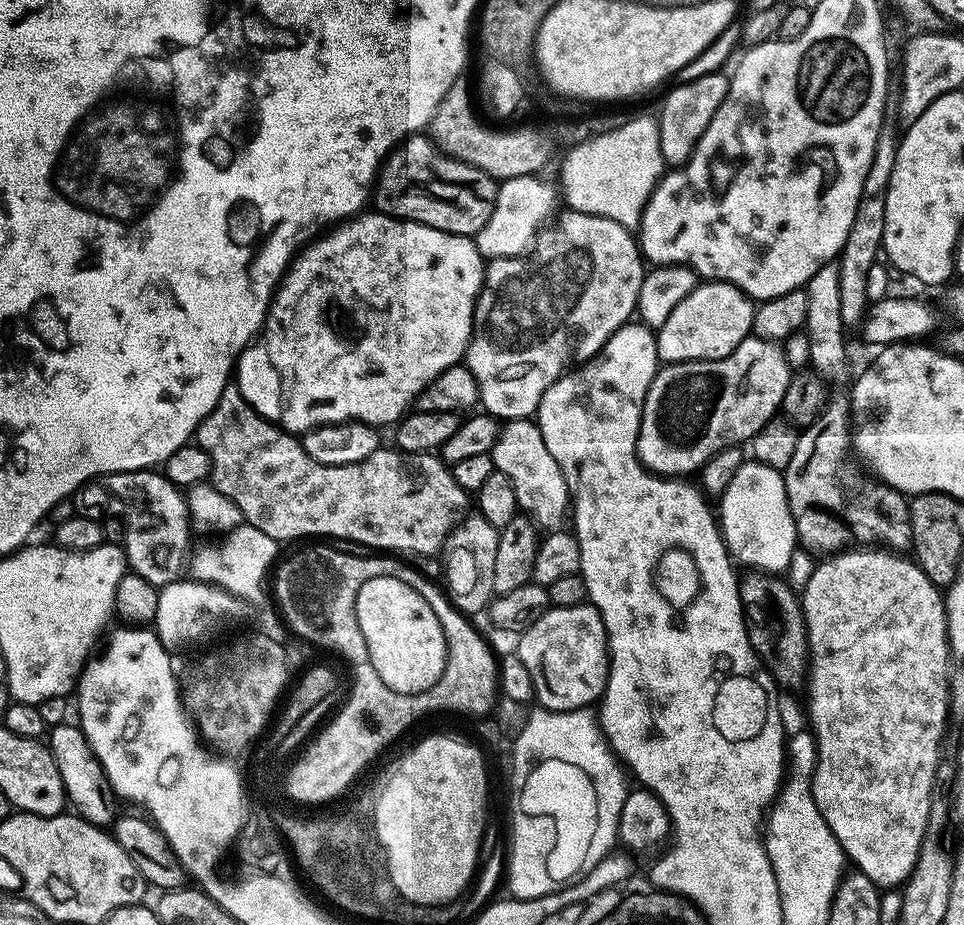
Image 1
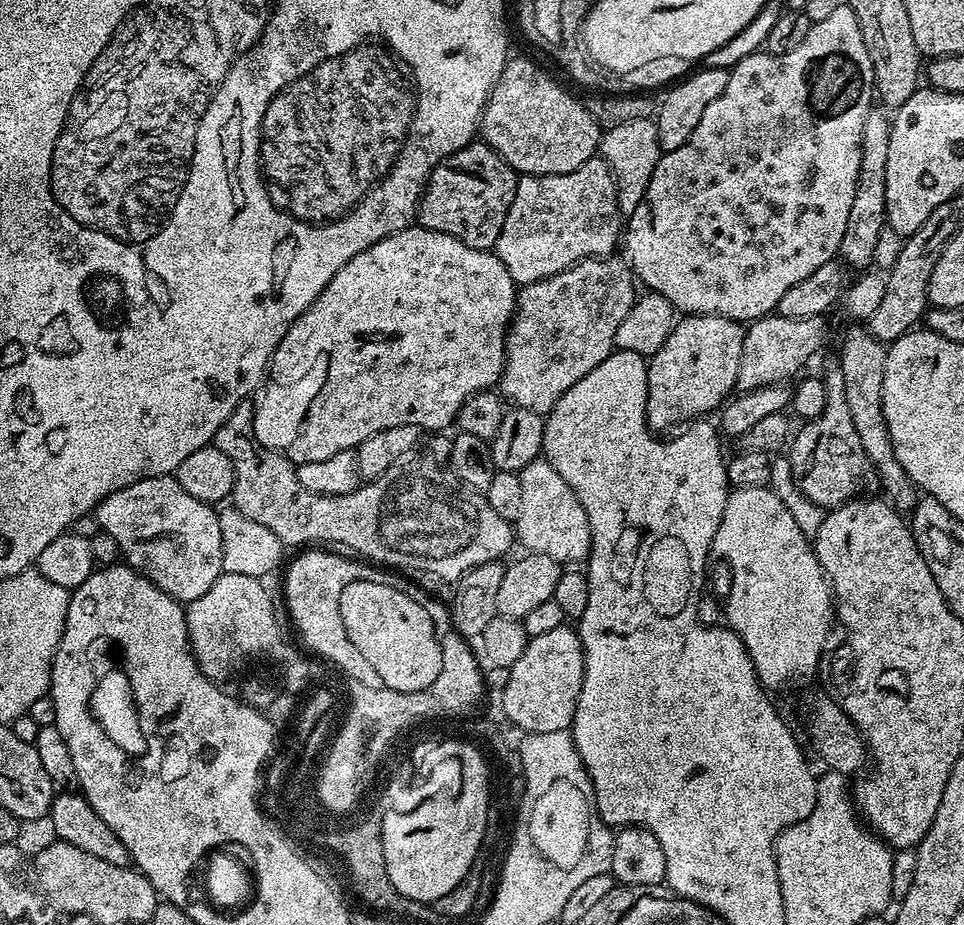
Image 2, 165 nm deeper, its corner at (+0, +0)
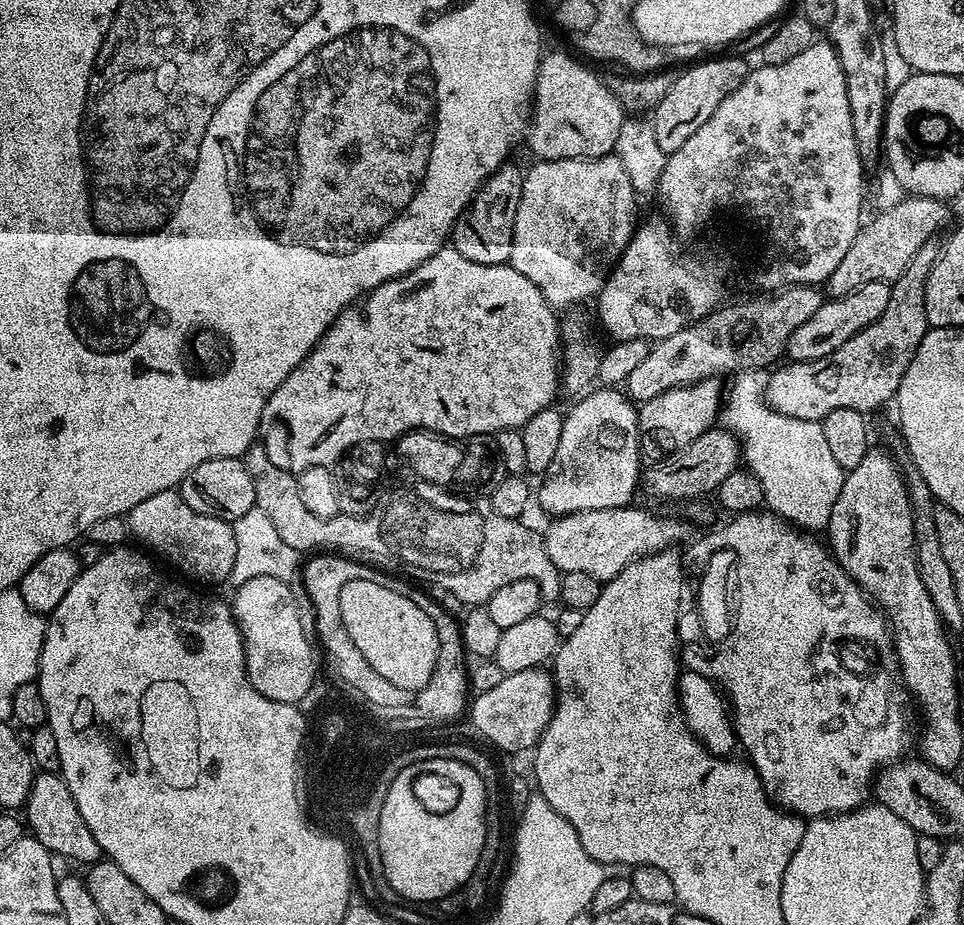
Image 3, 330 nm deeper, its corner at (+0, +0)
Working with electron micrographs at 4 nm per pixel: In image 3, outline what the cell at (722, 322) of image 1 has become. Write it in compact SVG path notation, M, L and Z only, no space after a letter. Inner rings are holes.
M713 378L699 380L688 384L684 388L666 390L658 394L658 398L643 401L639 405L640 418L640 451L649 461L663 460L665 456L672 456L678 450L690 446L694 438L707 432L717 423L722 407L722 384Z

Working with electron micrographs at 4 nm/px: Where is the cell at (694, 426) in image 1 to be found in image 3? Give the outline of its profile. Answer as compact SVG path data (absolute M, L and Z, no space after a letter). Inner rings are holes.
M866 282L866 286L861 286L859 290L854 290L854 294L845 296L834 296L825 299L814 315L809 320L802 322L794 334L790 334L790 342L786 349L786 356L789 361L793 360L813 360L814 358L826 358L826 354L834 354L838 346L843 346L845 342L850 342L858 330L866 330L874 318L882 318L882 310L890 302L891 284L886 282Z

